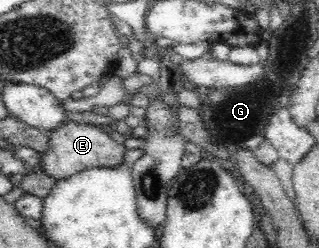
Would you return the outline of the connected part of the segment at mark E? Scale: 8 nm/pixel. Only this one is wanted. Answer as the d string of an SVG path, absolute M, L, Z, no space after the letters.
M69 121L57 130L41 132L49 139L50 144L46 153L39 153L43 158L41 168L56 180L71 178L90 168L117 168L125 164L126 146L114 142L111 134L103 132L99 126Z

